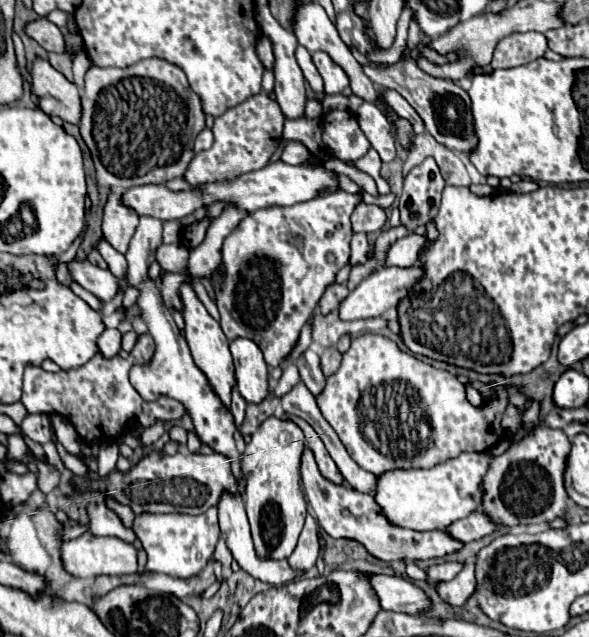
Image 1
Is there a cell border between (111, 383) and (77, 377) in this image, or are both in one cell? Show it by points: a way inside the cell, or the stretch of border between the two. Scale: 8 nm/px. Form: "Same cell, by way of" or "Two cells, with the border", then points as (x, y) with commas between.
Same cell, by way of (77, 375)

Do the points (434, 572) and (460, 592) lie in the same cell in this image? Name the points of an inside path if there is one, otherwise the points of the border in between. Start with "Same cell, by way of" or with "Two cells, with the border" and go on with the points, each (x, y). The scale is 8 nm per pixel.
Two cells, with the border (435, 585), (455, 578), (463, 568), (463, 564)

